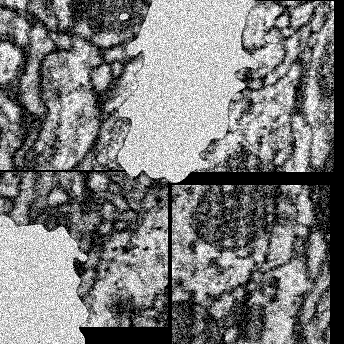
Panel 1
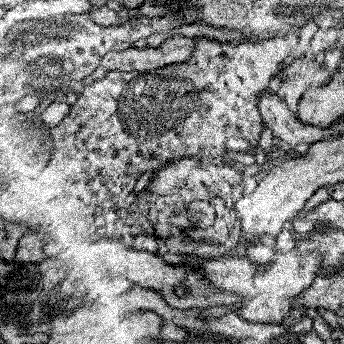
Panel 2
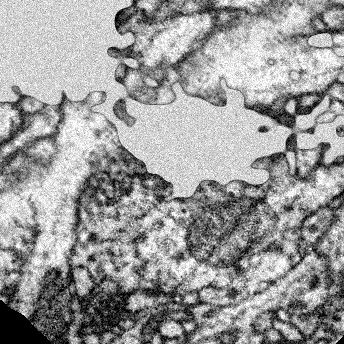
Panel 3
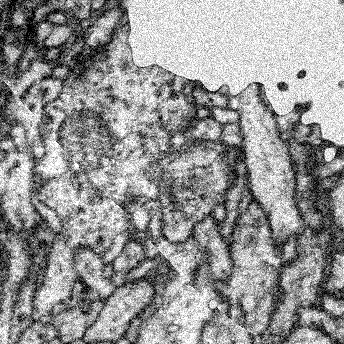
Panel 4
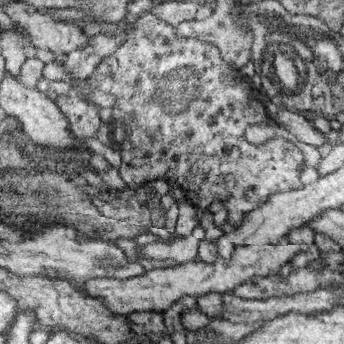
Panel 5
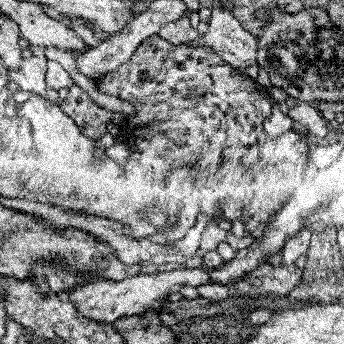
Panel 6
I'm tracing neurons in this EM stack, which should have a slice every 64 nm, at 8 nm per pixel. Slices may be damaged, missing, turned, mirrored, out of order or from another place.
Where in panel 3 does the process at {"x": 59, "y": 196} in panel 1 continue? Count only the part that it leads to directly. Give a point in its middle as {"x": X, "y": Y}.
{"x": 41, "y": 150}

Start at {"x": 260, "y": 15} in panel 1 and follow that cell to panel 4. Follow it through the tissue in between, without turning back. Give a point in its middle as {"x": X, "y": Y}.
{"x": 133, "y": 298}

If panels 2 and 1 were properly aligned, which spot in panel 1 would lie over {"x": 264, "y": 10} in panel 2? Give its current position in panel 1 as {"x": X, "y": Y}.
{"x": 329, "y": 93}

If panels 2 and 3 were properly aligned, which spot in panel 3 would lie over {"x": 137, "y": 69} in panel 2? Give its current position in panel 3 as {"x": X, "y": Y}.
{"x": 240, "y": 272}

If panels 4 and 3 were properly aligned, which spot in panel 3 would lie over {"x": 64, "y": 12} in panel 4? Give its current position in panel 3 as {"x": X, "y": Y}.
{"x": 147, "y": 340}

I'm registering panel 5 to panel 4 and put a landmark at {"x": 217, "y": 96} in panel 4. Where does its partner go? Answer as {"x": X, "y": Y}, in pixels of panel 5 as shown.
{"x": 217, "y": 226}

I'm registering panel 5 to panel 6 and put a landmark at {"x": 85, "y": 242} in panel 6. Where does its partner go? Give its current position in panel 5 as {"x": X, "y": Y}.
{"x": 89, "y": 245}

